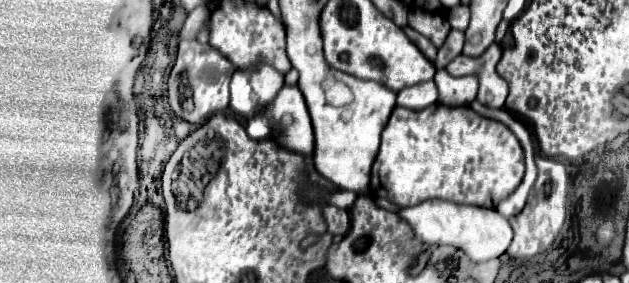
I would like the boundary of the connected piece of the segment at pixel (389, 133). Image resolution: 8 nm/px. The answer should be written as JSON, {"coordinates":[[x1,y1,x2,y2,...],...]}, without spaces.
{"coordinates":[[440,102,424,108,410,110,396,106,384,132,382,144,372,168,370,192,376,198,384,198,396,206,414,206,428,198,448,200,456,204,472,204,484,208,496,208,506,196,510,196,524,178,524,148,518,138,498,120,488,120,476,114,470,106,444,106]]}

